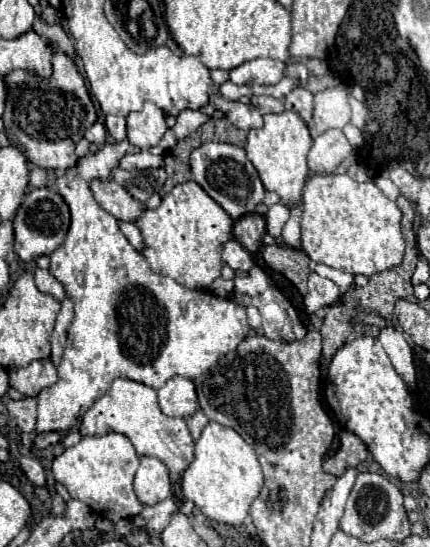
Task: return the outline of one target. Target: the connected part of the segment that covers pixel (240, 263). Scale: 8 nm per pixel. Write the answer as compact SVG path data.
M231 239L231 241L225 243L221 259L233 271L249 271L253 267L253 257L249 255L249 251L237 239Z

